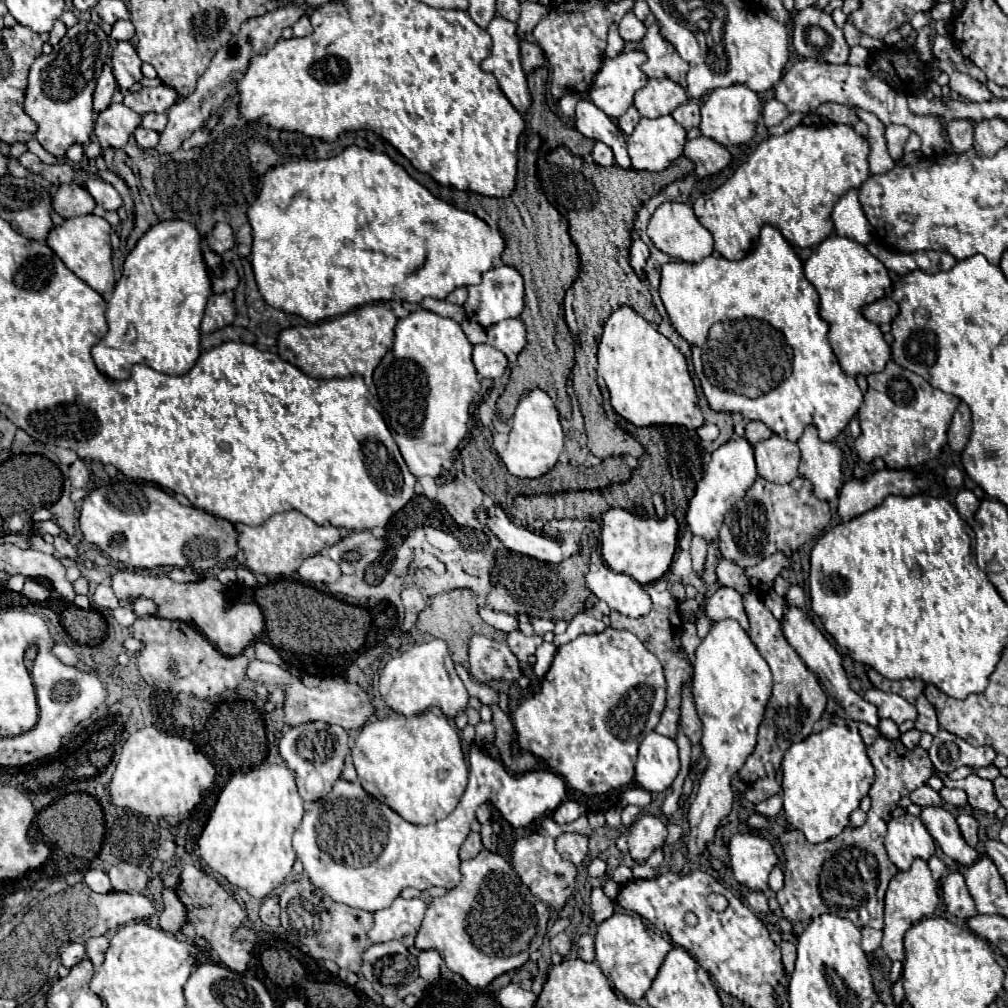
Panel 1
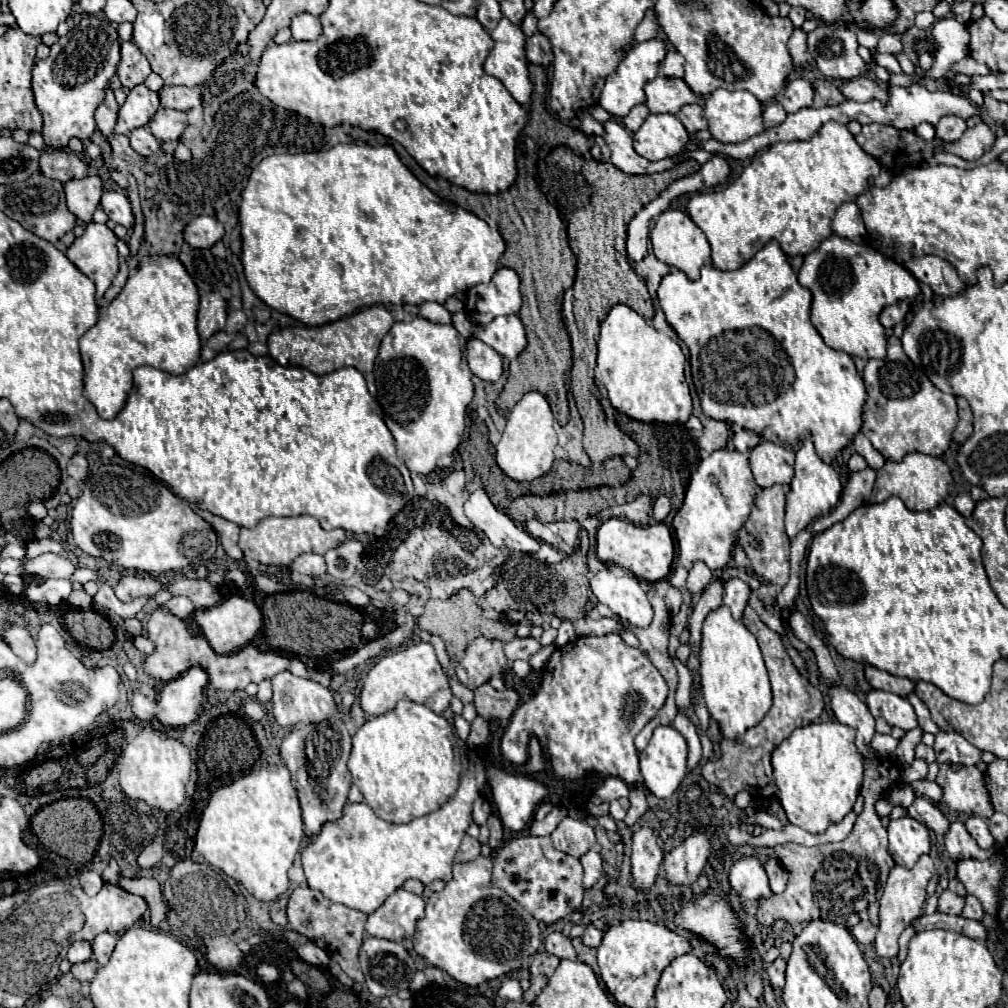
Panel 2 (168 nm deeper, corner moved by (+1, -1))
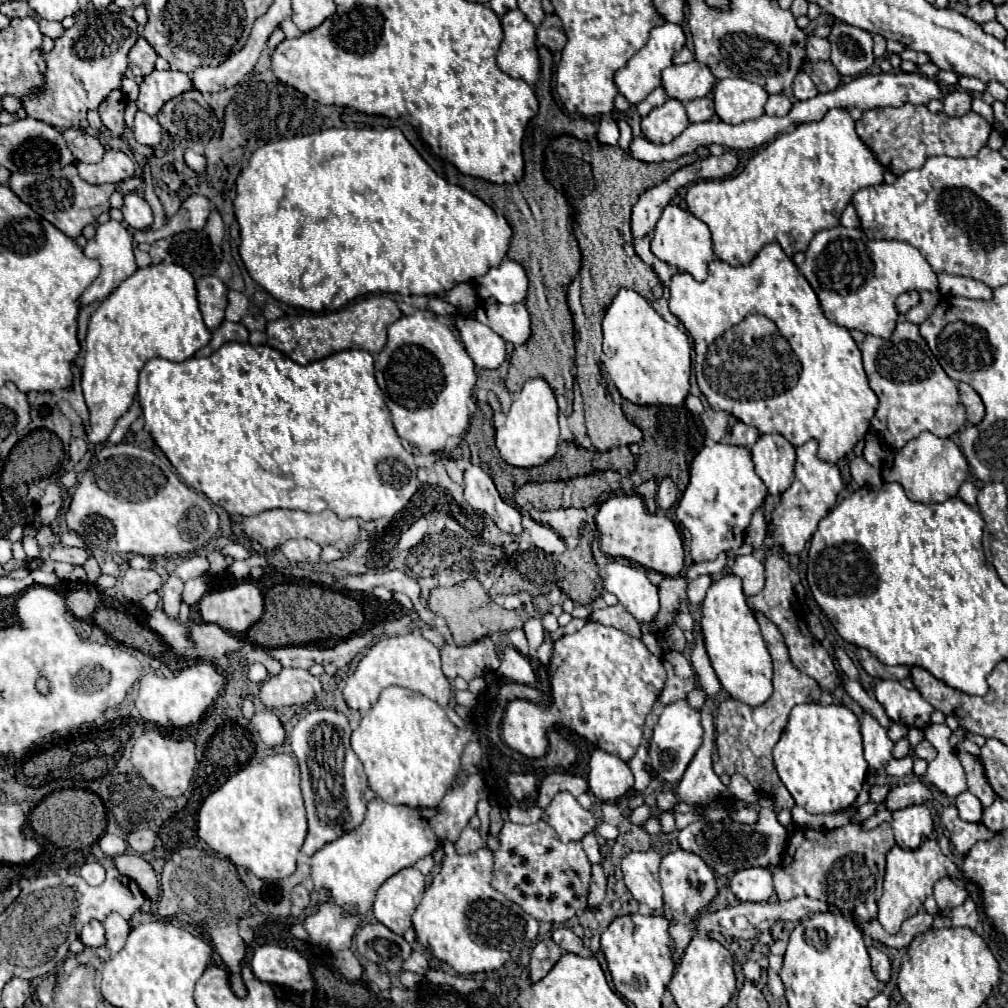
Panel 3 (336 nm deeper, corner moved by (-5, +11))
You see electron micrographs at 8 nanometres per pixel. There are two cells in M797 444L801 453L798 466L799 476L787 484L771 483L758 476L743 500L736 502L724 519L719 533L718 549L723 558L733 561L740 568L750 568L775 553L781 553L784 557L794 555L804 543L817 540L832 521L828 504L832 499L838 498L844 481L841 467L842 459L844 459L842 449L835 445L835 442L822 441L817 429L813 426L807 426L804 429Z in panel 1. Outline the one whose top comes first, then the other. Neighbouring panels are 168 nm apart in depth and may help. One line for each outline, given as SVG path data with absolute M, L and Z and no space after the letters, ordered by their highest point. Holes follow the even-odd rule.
M807 426L797 440L801 453L799 476L808 479L813 493L829 504L842 489L842 459L844 455L835 442L822 441L813 426Z
M798 476L787 484L777 484L757 477L743 500L736 502L721 526L718 549L723 558L740 568L750 568L770 555L794 555L796 550L811 540L817 540L832 521L830 505L813 493L811 482Z

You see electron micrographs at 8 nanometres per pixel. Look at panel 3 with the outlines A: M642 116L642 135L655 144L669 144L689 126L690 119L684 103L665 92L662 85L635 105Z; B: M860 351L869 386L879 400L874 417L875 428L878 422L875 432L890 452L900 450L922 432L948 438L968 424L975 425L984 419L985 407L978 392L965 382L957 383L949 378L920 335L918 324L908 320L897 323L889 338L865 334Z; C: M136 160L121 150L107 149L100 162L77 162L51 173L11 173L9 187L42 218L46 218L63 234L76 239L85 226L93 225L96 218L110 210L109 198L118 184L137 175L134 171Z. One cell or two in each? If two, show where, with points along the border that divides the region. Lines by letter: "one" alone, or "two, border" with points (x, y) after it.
A: two, border (670, 96), (666, 101), (642, 117)
B: two, border (957, 383), (959, 400), (964, 407), (968, 423)
C: two, border (75, 164), (78, 174), (89, 183), (112, 182), (117, 185)

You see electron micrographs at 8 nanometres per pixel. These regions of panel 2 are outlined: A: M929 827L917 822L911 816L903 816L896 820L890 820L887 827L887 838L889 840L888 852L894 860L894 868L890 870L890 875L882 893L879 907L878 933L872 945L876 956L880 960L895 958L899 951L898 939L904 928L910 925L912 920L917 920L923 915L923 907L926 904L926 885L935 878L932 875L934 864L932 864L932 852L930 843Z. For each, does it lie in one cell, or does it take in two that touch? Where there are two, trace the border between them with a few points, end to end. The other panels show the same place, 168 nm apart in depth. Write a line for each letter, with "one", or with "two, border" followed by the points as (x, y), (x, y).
A: two, border (931, 854), (924, 853), (910, 868), (895, 865)

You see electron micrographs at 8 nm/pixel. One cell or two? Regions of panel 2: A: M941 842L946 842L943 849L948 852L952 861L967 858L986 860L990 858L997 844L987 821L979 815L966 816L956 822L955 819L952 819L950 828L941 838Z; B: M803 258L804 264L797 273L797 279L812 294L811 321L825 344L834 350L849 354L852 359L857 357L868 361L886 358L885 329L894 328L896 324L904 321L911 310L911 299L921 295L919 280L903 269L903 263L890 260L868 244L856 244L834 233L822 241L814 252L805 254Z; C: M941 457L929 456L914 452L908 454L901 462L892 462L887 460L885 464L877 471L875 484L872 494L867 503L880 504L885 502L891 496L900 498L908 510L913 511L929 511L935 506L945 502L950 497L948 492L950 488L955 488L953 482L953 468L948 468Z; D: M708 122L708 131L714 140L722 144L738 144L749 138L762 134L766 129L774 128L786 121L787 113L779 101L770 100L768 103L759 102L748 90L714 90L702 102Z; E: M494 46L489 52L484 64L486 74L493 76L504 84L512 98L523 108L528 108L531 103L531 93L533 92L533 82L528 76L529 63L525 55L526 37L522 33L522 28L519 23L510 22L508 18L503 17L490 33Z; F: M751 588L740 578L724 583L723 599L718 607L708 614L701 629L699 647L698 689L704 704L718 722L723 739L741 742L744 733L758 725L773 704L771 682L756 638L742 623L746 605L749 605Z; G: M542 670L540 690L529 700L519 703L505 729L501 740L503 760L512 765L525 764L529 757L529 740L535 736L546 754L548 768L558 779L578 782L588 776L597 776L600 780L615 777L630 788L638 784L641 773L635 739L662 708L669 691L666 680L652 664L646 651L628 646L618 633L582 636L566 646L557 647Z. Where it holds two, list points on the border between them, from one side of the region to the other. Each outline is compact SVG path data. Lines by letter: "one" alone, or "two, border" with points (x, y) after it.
A: two, border (964, 819), (963, 824), (971, 837), (983, 849), (991, 851)
B: two, border (910, 301), (902, 298), (896, 302), (889, 303), (878, 314), (878, 320), (885, 328)
C: one
D: two, border (763, 103), (762, 120), (767, 128)
E: one
F: two, border (721, 604), (736, 619), (741, 621)
G: one

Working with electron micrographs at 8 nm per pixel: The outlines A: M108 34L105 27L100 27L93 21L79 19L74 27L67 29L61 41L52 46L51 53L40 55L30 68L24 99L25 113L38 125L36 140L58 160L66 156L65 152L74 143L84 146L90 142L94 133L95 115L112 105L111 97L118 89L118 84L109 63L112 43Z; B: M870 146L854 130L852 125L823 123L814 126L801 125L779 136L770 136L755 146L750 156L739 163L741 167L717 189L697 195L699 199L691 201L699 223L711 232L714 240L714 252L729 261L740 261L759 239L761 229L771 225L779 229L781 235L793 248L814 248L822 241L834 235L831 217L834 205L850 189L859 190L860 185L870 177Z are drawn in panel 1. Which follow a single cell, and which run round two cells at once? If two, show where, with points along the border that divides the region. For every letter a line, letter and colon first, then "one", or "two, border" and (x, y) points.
A: two, border (108, 63), (102, 67), (95, 83), (91, 104), (91, 109), (95, 114)
B: one

